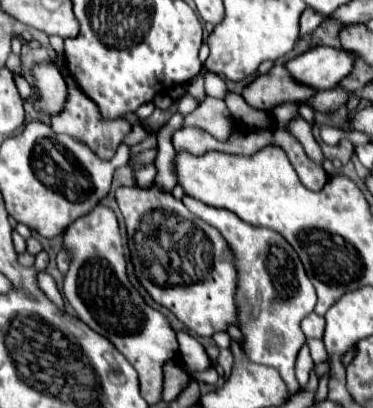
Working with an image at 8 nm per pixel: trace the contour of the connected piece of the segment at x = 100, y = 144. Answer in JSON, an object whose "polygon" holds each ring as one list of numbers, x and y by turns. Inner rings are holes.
{"polygon":[[67,84,65,104,57,114,51,114,51,128,55,132,65,132,65,134,71,134,75,138,81,138,95,154,99,154,105,160,109,160,115,154,117,146,131,130,131,126,125,120,117,120,117,122,97,120,97,108,93,106,93,102,89,102,89,98,85,98,85,94,81,94,81,90,75,84]]}

